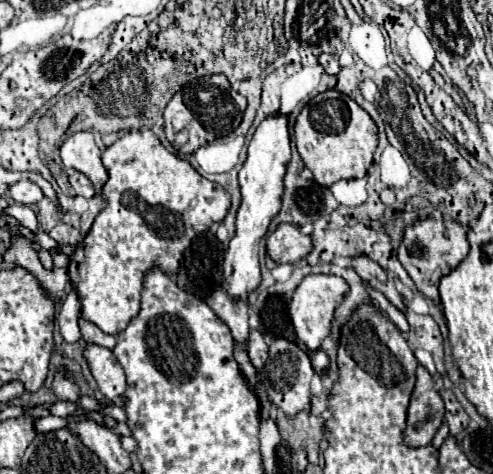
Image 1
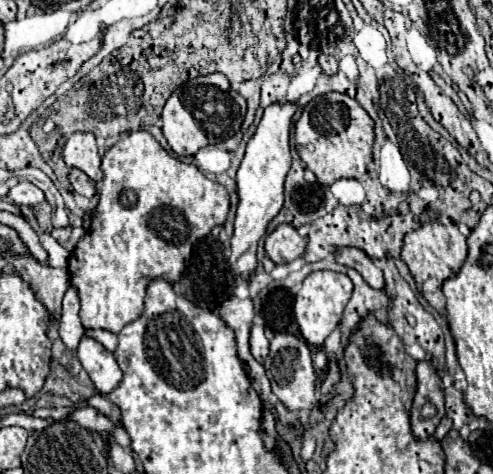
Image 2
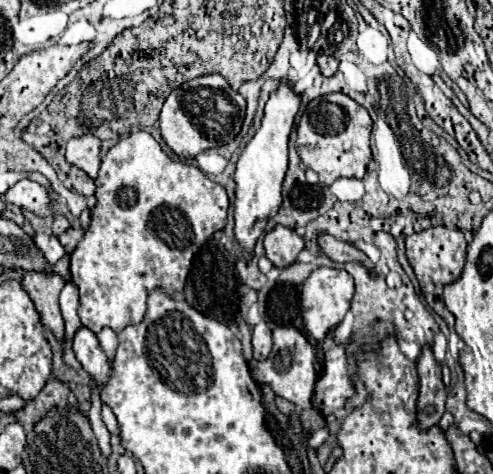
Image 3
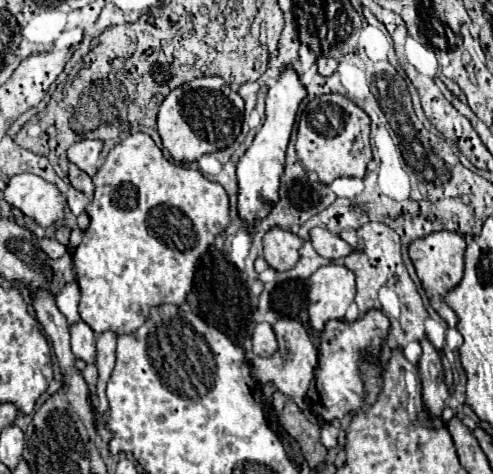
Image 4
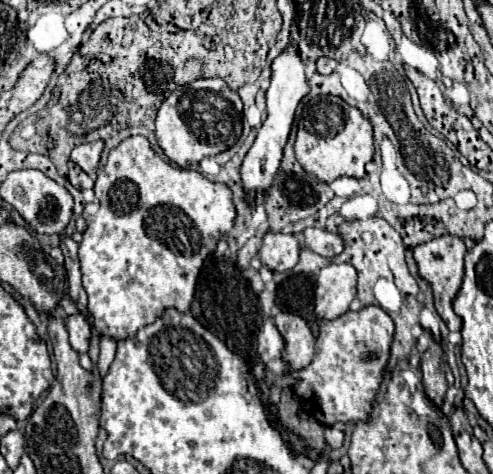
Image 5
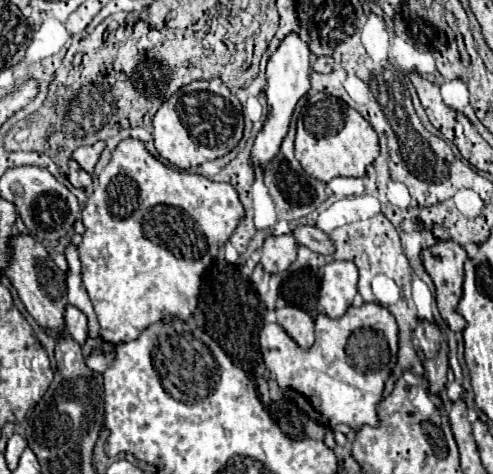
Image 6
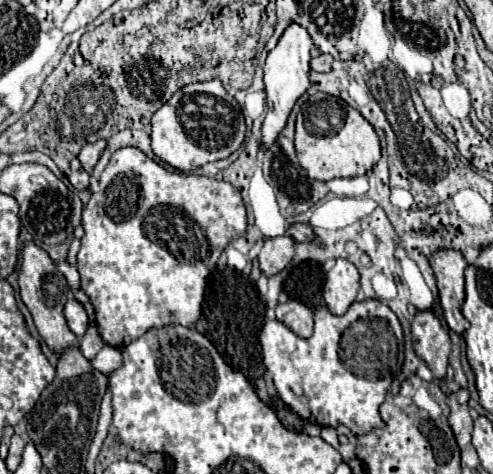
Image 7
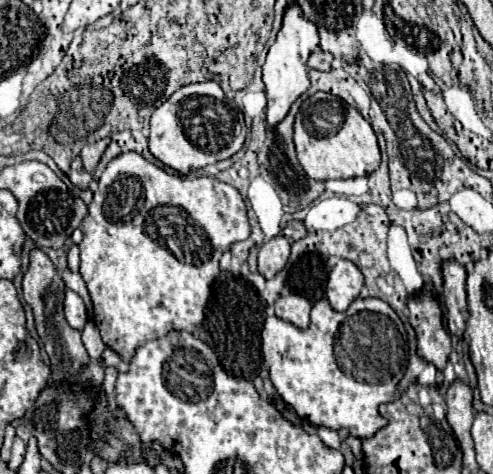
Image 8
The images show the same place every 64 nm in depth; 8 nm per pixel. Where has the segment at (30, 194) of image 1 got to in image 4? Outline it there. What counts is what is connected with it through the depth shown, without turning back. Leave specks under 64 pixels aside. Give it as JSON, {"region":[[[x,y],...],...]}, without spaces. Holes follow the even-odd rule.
{"region":[[[30,172],[12,176],[2,194],[8,204],[18,208],[42,228],[60,222],[66,214],[66,198],[60,194],[60,190]]]}

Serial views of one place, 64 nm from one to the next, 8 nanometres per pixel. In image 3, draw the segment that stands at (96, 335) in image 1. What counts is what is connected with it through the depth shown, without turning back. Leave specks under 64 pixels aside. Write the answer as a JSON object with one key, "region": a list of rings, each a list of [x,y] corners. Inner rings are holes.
{"region":[[[104,328],[100,334],[98,334],[98,342],[100,342],[100,348],[104,350],[104,354],[108,356],[108,362],[112,362],[114,354],[116,354],[116,334],[110,330],[110,328]]]}

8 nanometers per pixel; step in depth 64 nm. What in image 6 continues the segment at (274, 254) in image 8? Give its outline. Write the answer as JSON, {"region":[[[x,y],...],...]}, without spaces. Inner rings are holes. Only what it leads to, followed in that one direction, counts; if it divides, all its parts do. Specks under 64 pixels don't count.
{"region":[[[292,234],[284,236],[268,236],[264,240],[264,246],[260,248],[260,264],[264,272],[276,274],[286,270],[296,260],[298,244]]]}

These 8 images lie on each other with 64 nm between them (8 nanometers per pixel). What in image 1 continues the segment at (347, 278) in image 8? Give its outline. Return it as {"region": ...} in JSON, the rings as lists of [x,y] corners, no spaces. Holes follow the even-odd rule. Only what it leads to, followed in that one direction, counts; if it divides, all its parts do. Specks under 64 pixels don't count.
{"region":[[[310,274],[296,288],[294,296],[290,298],[288,310],[290,310],[290,320],[296,330],[296,336],[302,344],[306,344],[308,350],[318,350],[322,340],[330,334],[334,312],[342,304],[346,292],[348,292],[348,282],[340,276],[328,276],[328,274]]]}

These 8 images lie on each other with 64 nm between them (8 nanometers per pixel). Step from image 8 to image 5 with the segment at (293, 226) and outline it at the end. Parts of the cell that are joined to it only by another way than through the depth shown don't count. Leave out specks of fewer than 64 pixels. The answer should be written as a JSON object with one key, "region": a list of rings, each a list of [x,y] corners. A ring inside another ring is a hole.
{"region":[[[304,228],[302,236],[304,236],[306,246],[312,252],[320,254],[320,256],[332,258],[332,256],[342,252],[342,240],[340,240],[340,236],[330,234],[330,232],[322,230],[322,228]]]}

